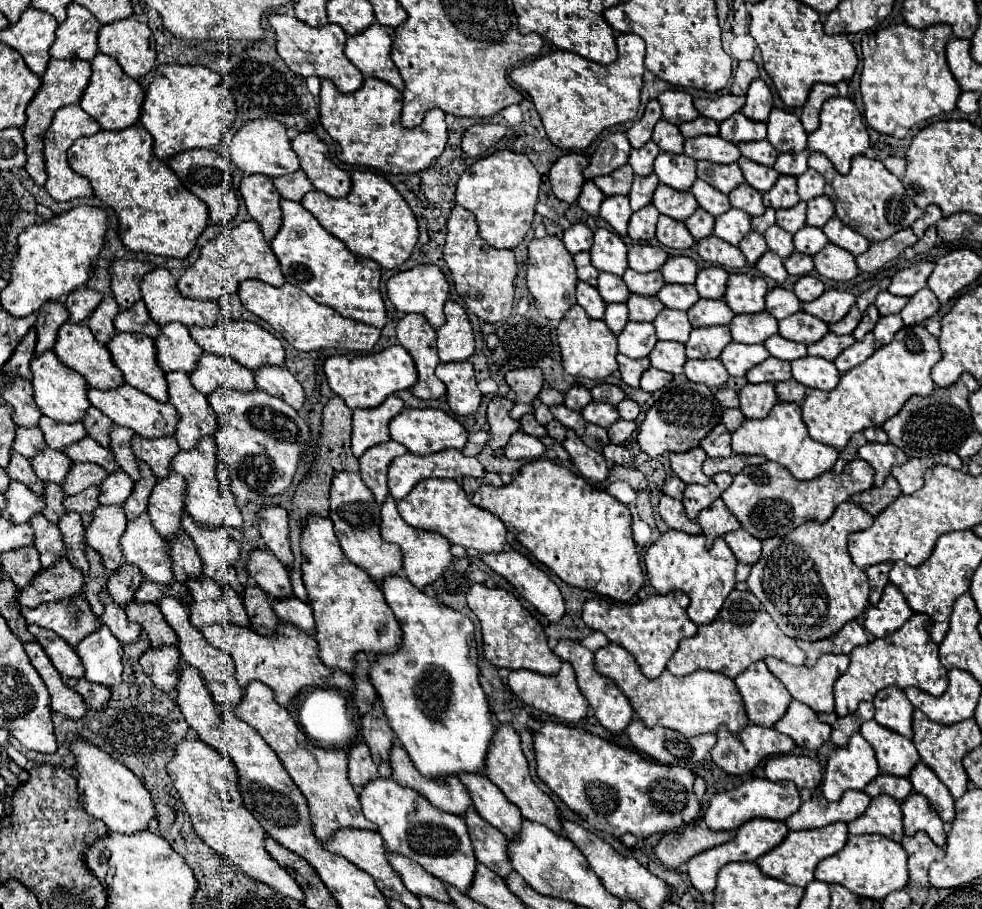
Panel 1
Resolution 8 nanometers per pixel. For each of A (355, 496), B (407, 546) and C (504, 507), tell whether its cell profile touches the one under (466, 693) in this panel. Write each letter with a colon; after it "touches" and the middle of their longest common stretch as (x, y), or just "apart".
A: touches (390, 575)
B: touches (411, 583)
C: apart

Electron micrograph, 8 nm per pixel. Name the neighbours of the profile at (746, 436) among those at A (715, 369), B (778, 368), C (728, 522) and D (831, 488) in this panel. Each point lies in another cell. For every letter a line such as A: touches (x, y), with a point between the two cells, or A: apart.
A: apart
B: apart
C: apart
D: touches (793, 475)

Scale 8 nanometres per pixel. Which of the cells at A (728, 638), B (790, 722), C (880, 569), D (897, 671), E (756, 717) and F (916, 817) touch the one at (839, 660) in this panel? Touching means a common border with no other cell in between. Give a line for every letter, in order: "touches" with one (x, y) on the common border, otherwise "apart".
A: touches (783, 661)
B: touches (805, 704)
C: apart
D: touches (836, 680)
E: touches (777, 678)
F: apart

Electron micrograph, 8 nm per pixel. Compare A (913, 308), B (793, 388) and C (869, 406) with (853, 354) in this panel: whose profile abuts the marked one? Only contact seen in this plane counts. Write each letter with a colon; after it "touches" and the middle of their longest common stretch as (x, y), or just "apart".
A: apart
B: apart
C: touches (861, 361)

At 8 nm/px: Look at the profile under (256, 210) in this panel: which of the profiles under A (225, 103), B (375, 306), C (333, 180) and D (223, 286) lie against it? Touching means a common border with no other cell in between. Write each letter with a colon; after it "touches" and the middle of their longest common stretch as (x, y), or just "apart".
A: apart
B: touches (281, 220)
C: apart
D: touches (261, 230)

